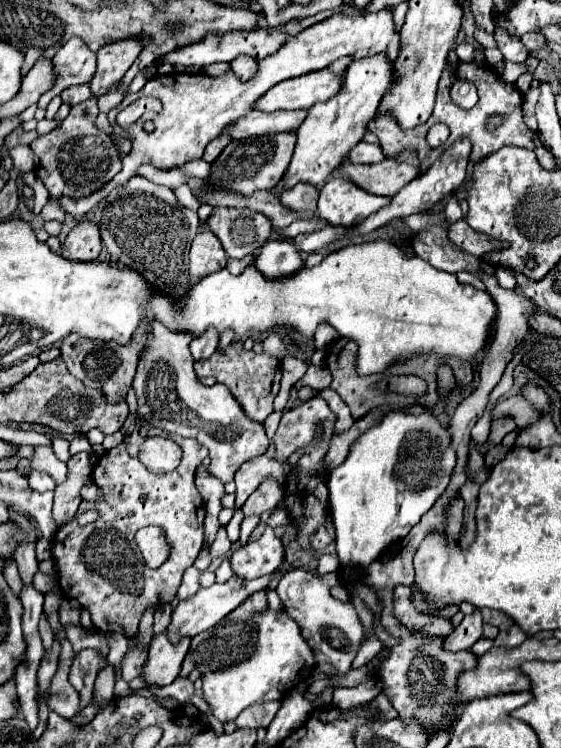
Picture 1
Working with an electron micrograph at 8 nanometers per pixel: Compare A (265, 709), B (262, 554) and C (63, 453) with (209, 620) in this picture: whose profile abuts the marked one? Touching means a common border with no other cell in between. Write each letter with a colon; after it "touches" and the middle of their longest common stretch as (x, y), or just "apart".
A: apart
B: touches (253, 578)
C: apart

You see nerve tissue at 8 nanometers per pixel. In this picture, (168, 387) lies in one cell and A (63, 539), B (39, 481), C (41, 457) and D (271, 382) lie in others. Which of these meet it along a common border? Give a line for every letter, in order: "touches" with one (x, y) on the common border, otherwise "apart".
A: touches (193, 438)
B: apart
C: apart
D: touches (239, 403)

